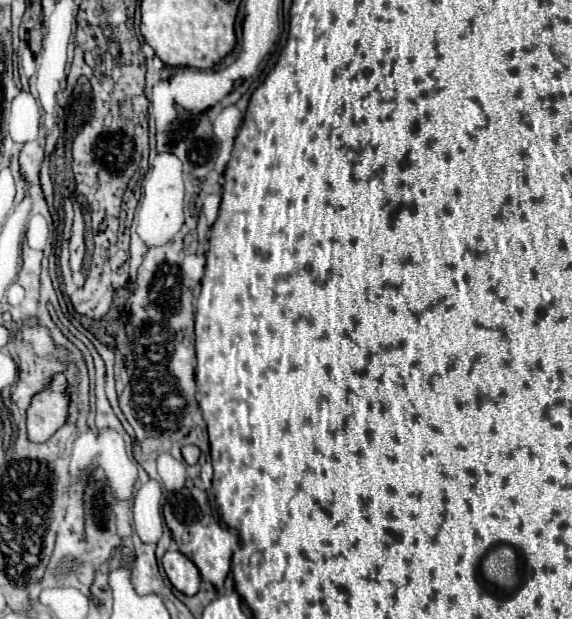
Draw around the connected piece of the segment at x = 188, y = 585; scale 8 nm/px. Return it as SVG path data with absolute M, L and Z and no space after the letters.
M166 551L162 557L162 567L170 583L184 595L196 595L200 589L200 571L198 567L180 551Z

